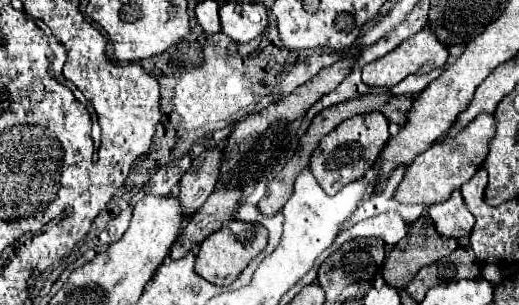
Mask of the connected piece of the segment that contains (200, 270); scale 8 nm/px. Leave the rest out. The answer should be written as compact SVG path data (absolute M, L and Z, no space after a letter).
M231 220L231 224L225 224L225 228L221 228L221 232L215 232L213 236L209 236L199 246L197 262L195 262L195 272L201 278L205 278L207 282L215 284L215 286L229 286L231 282L235 282L235 278L245 270L245 266L265 246L267 246L267 232L265 232L265 228Z

